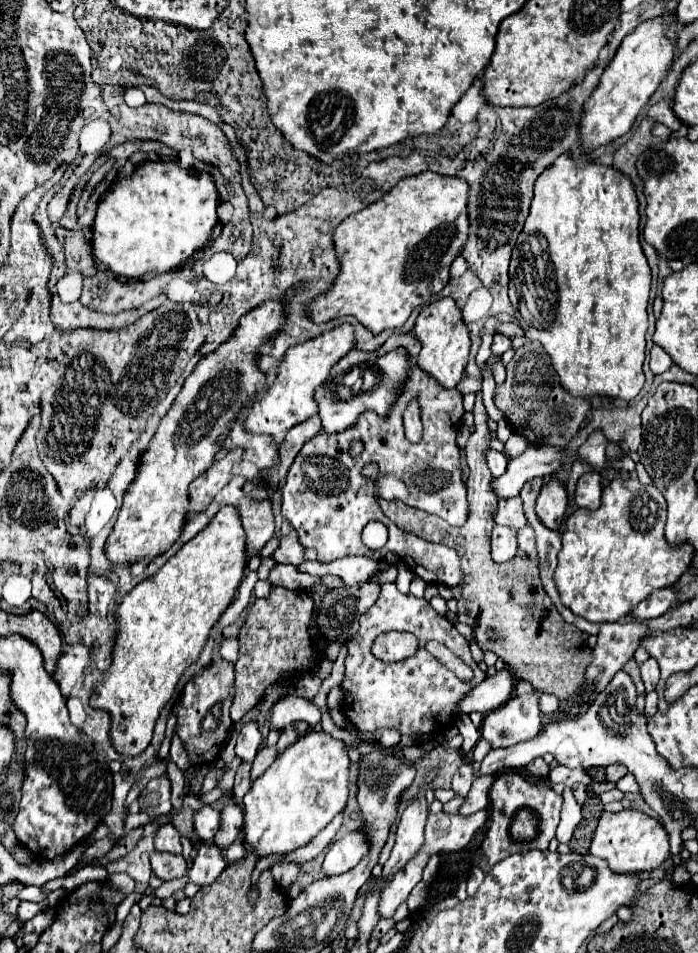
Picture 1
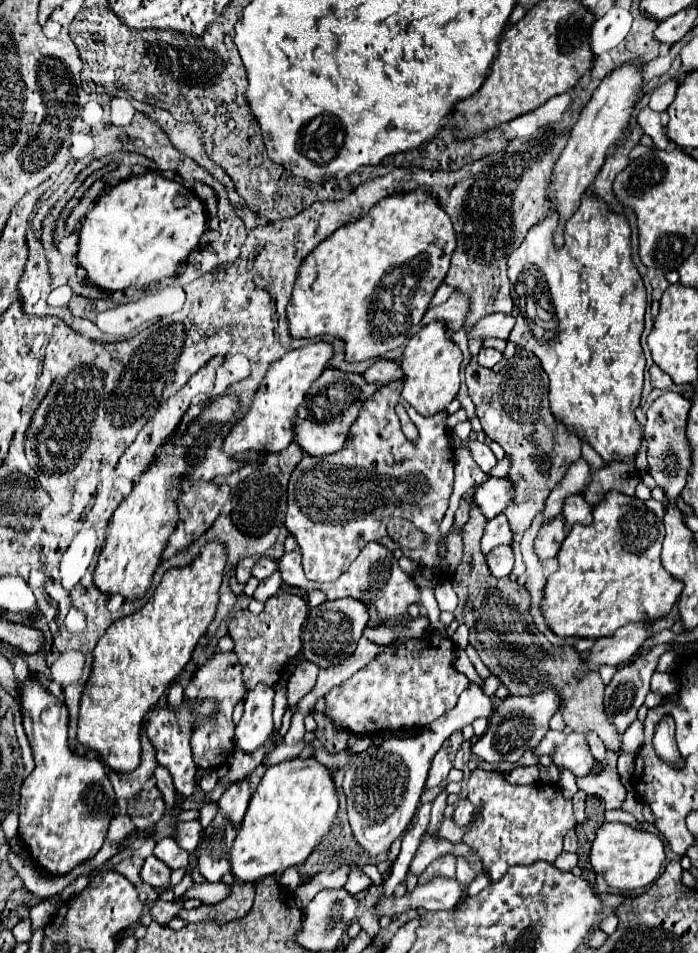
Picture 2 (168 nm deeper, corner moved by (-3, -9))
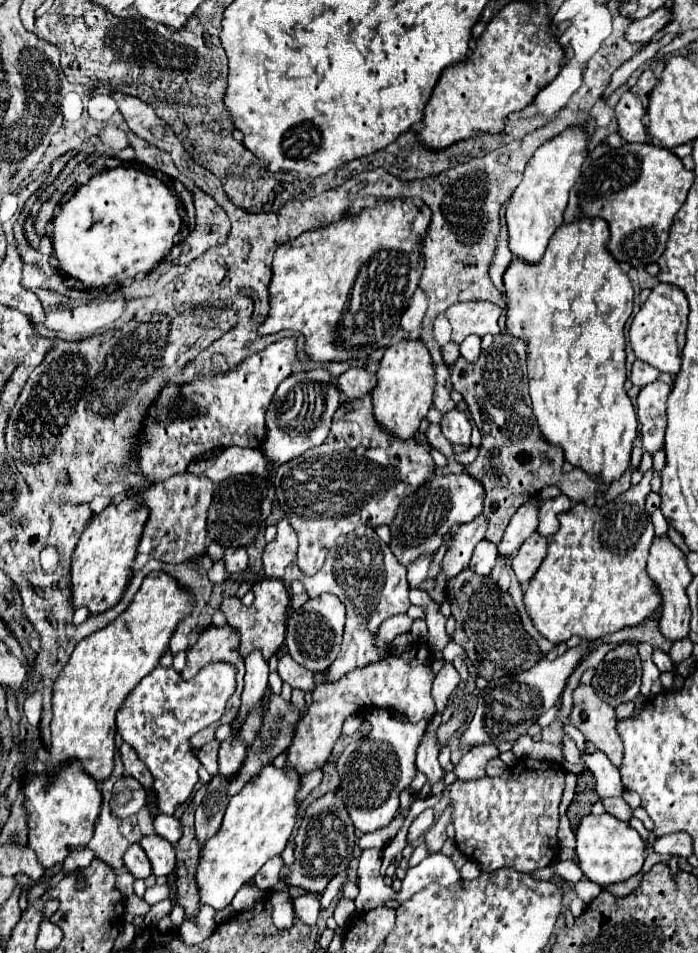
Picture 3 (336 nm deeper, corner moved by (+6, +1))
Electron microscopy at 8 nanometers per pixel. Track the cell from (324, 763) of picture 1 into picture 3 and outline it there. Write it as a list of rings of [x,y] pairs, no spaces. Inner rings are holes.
[[[270,762],[260,770],[258,778],[246,782],[244,788],[230,798],[222,828],[206,842],[206,848],[200,856],[196,872],[200,902],[210,904],[214,910],[222,910],[270,858],[282,854],[296,826],[300,810],[296,794],[300,786],[302,778],[294,768],[276,768]]]

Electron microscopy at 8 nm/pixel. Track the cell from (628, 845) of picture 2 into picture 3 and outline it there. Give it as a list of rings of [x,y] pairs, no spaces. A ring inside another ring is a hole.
[[[588,814],[582,818],[576,832],[576,860],[582,872],[604,888],[608,884],[624,882],[642,870],[646,860],[646,842],[634,828],[628,826],[628,822],[622,822],[612,814]]]

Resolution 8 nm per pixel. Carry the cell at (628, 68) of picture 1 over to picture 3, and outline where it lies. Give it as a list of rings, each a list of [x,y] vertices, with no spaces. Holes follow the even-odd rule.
[[[572,126],[566,128],[562,134],[554,136],[552,140],[544,142],[534,156],[530,158],[526,170],[524,170],[524,178],[520,182],[520,186],[516,188],[516,192],[512,194],[508,206],[506,206],[506,224],[508,224],[508,248],[512,250],[514,256],[526,260],[526,262],[538,262],[544,256],[544,250],[554,234],[554,230],[562,224],[562,216],[568,204],[568,192],[574,186],[574,182],[580,178],[582,174],[582,164],[584,158],[588,154],[588,132],[586,126]]]

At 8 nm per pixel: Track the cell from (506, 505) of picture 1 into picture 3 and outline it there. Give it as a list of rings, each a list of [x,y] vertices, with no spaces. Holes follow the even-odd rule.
[[[478,516],[474,518],[472,522],[468,524],[462,524],[458,528],[458,532],[454,534],[452,542],[448,542],[448,552],[444,556],[444,562],[442,562],[442,568],[444,568],[444,576],[440,574],[436,578],[438,586],[436,590],[430,592],[430,596],[442,604],[446,598],[444,598],[444,590],[446,590],[446,584],[450,578],[454,578],[460,570],[464,570],[472,558],[472,552],[476,548],[476,544],[484,538],[486,534],[486,528],[488,528],[488,522],[484,516]]]

